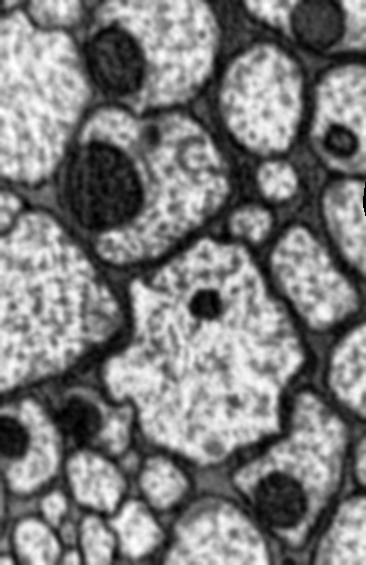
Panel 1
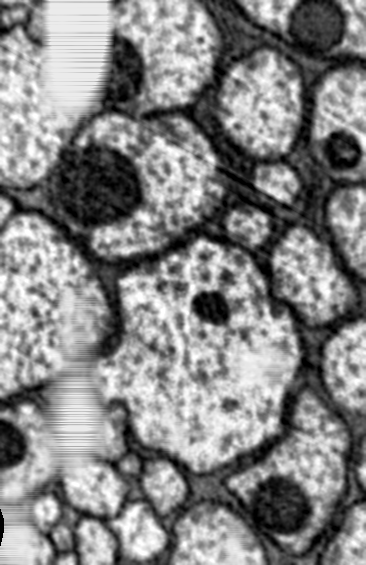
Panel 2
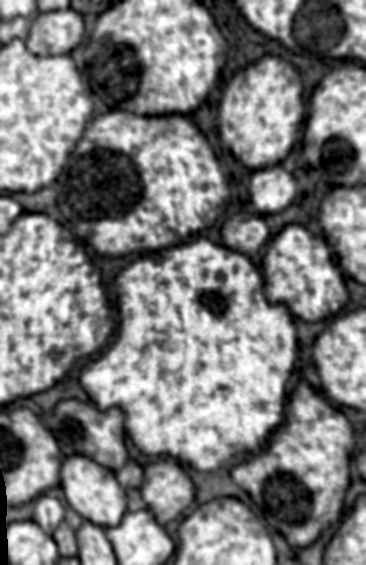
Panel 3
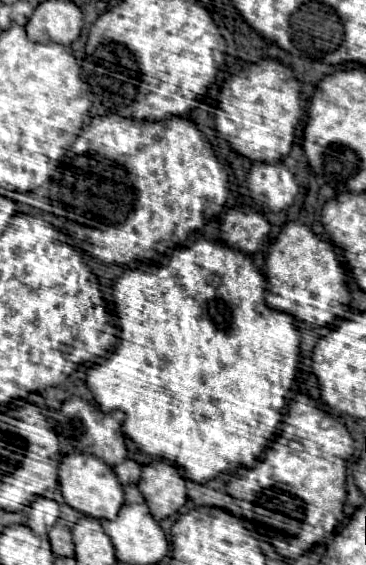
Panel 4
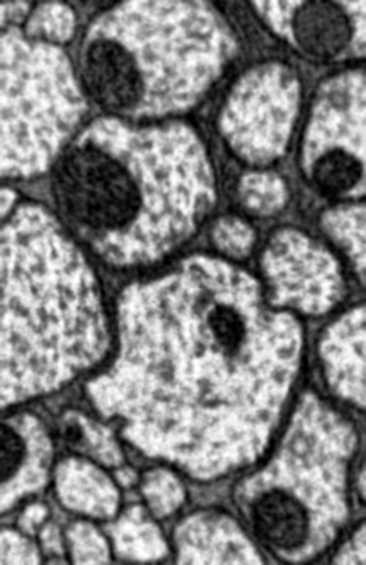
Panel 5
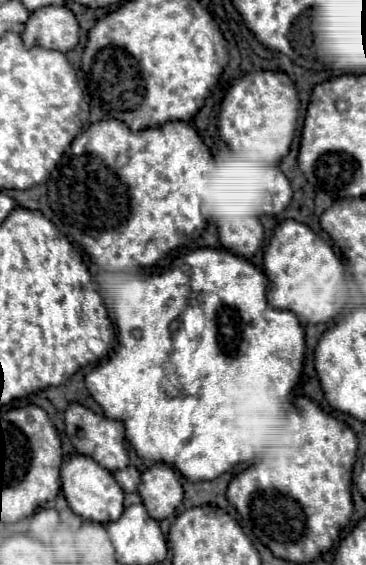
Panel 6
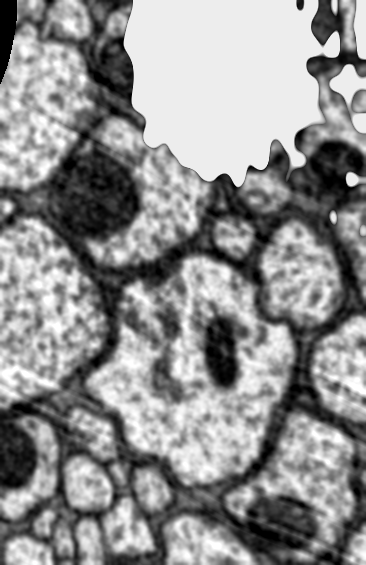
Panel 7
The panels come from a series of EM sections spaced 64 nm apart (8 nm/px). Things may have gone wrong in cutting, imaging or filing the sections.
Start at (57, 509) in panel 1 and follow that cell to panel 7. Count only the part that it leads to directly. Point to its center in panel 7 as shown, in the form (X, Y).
(43, 524)

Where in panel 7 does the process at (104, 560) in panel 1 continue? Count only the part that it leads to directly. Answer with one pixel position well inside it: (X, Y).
(92, 556)

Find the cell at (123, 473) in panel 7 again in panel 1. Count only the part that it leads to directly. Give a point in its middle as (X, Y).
(131, 463)

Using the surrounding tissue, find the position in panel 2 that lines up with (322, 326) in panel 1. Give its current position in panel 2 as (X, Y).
(320, 322)

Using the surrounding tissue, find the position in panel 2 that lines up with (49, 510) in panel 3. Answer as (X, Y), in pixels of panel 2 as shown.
(45, 510)

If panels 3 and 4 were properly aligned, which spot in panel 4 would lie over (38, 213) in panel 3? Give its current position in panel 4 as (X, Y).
(32, 212)

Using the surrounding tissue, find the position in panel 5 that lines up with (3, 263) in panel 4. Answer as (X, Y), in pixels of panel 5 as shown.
(9, 253)

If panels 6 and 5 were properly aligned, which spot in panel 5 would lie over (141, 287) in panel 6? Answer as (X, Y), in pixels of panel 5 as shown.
(140, 291)

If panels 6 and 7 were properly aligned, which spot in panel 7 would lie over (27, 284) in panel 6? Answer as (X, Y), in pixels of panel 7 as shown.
(27, 291)

